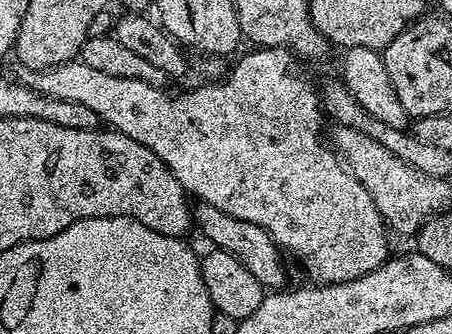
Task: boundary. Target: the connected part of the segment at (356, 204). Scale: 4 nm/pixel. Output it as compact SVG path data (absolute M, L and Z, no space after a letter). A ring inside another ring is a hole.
M256 47L251 51L255 52L247 52L243 56L243 73L239 76L239 93L235 93L235 80L230 74L224 75L214 82L203 82L207 84L193 89L188 96L170 96L169 93L163 92L167 90L162 87L146 84L133 78L113 78L113 74L101 74L101 70L93 70L93 66L85 66L82 62L58 64L56 68L45 68L41 72L31 72L29 84L30 87L36 88L41 94L45 94L49 98L61 98L65 102L89 106L89 110L93 110L93 114L97 114L104 125L110 126L114 131L125 134L129 138L141 142L149 150L153 150L153 154L157 154L157 158L161 158L161 162L165 162L165 166L173 174L173 178L177 178L177 182L181 182L181 186L196 201L212 204L217 206L217 210L225 210L225 214L229 214L233 218L253 222L253 226L261 226L261 230L268 232L271 239L288 257L296 256L303 263L303 268L307 271L308 278L311 279L308 281L314 282L316 285L340 284L356 280L373 270L377 270L389 259L389 251L387 252L389 229L384 224L383 216L379 213L373 198L369 196L369 190L365 190L365 186L359 179L345 167L334 147L325 139L325 128L323 132L325 113L321 107L321 96L316 85L314 88L303 77L302 70L295 65L297 63L296 57L288 49Z

